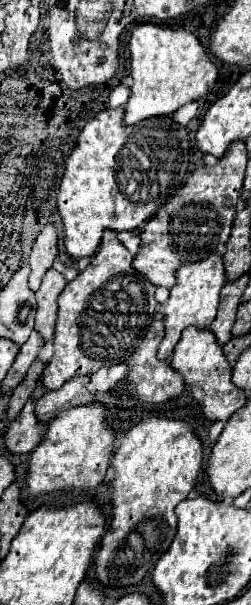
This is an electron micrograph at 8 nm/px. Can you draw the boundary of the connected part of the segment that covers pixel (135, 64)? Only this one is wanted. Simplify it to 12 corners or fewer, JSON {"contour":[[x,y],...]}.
{"contour":[[184,28],[130,38],[126,124],[202,98],[218,66]]}

